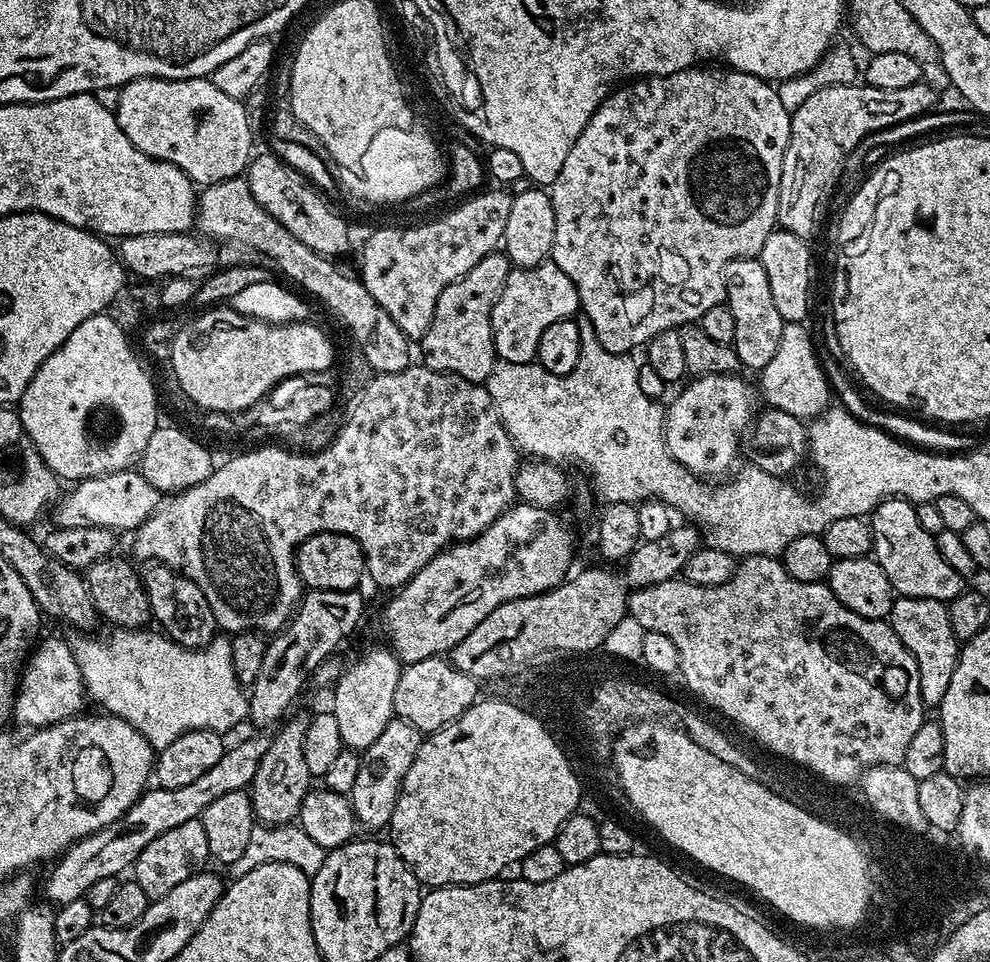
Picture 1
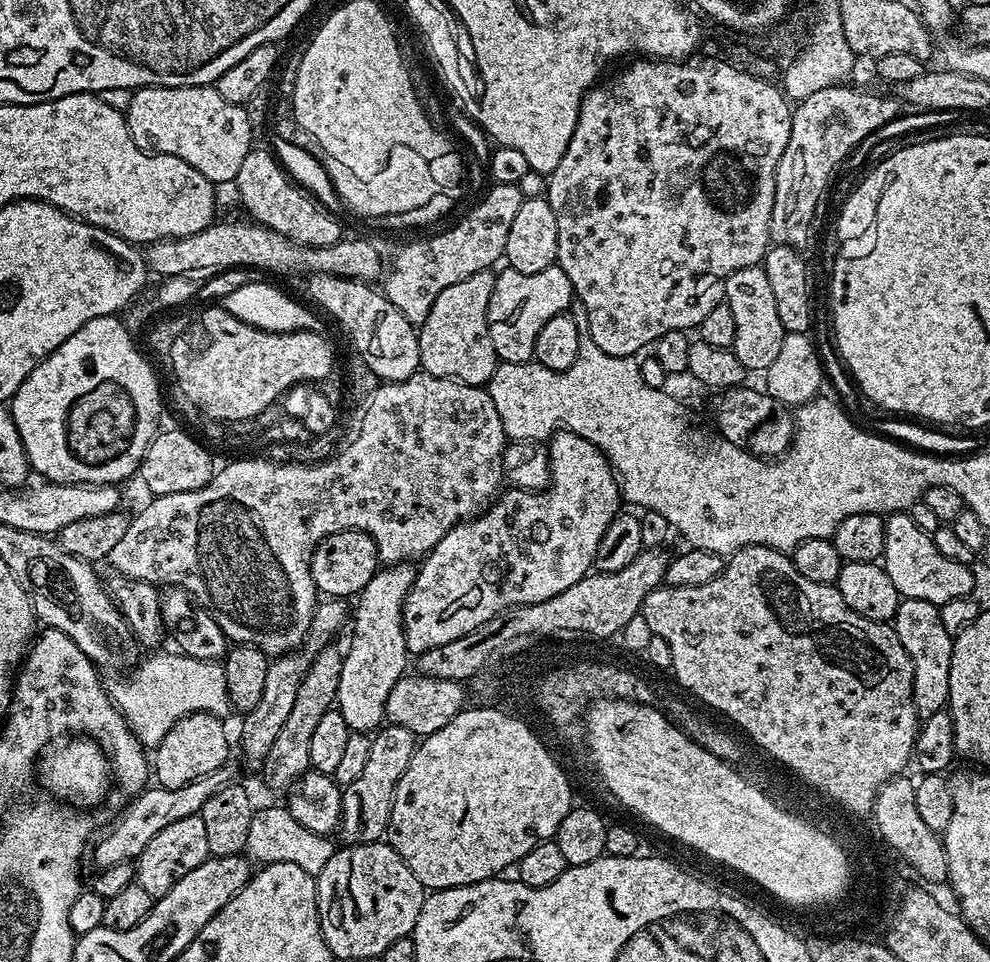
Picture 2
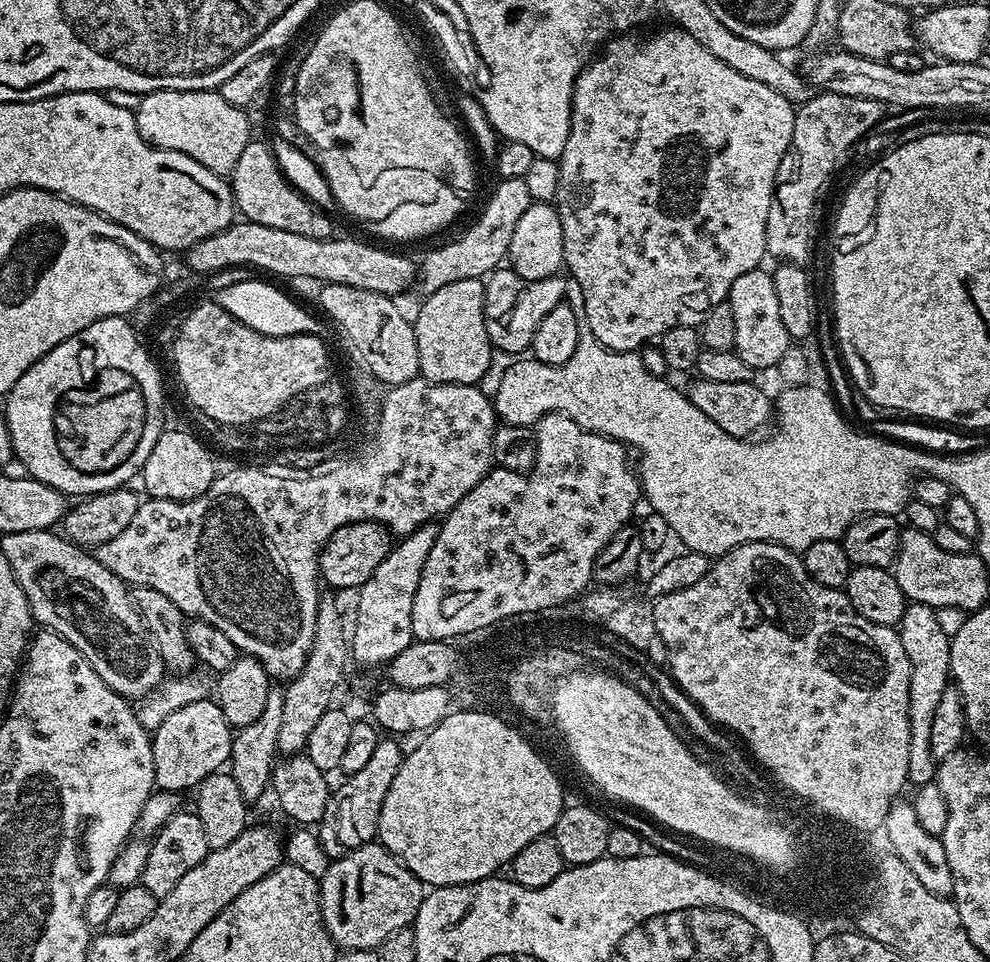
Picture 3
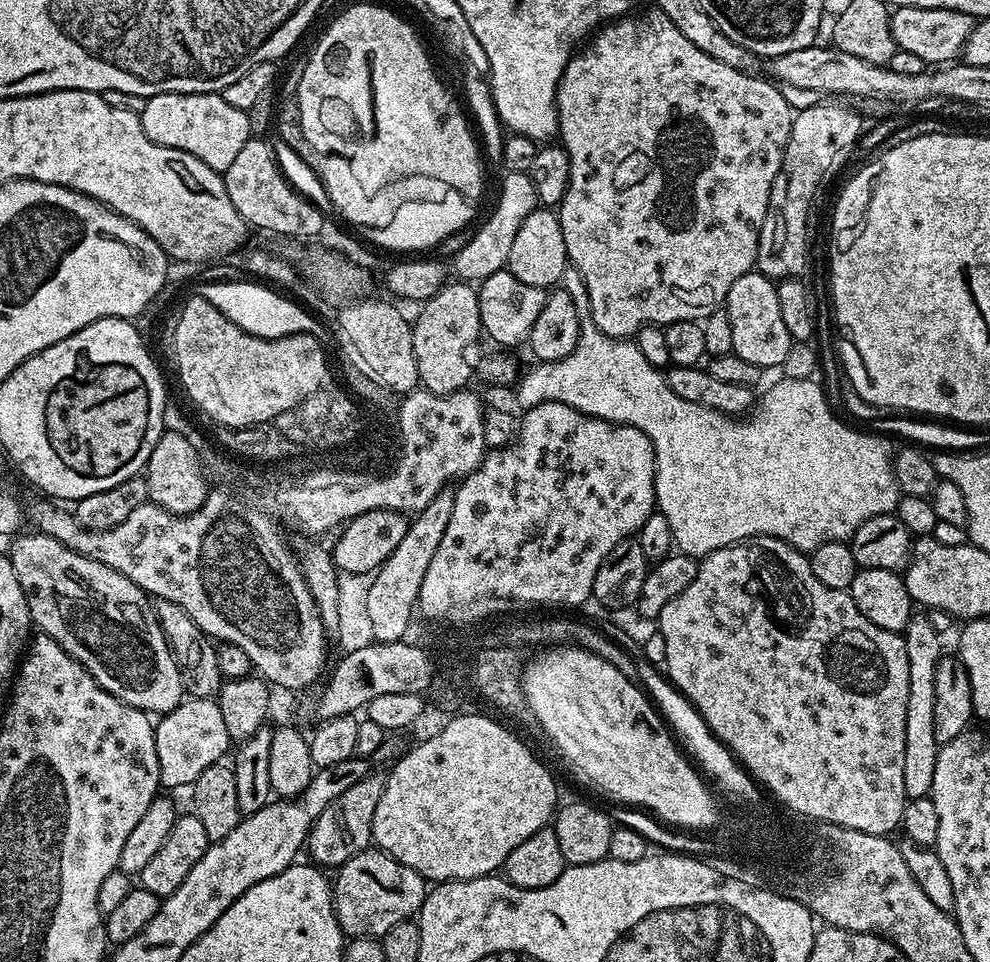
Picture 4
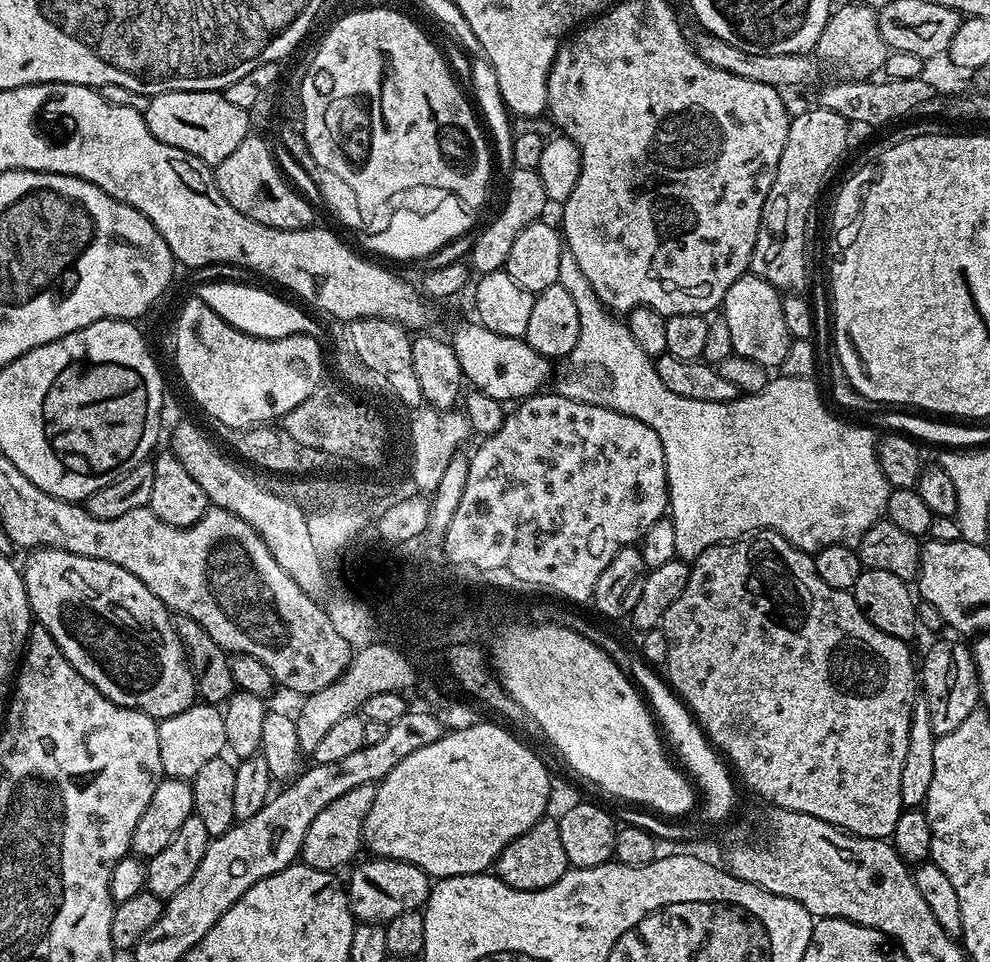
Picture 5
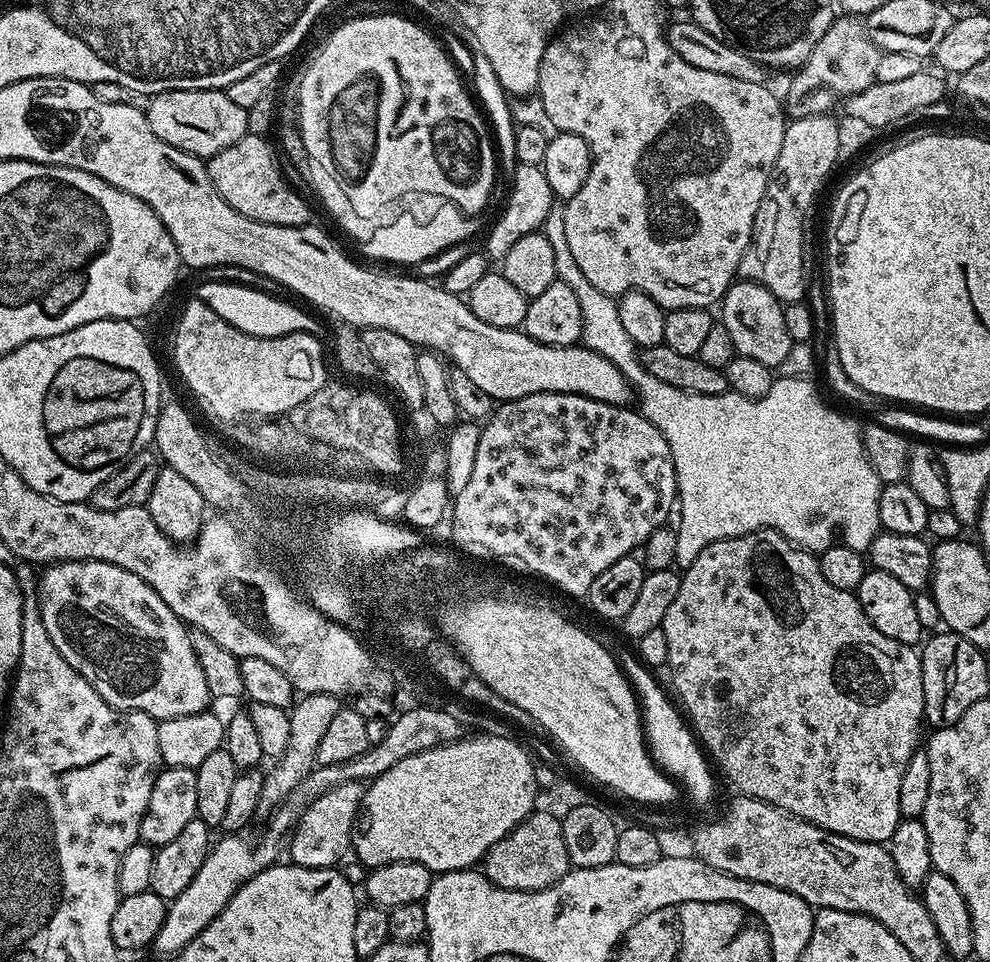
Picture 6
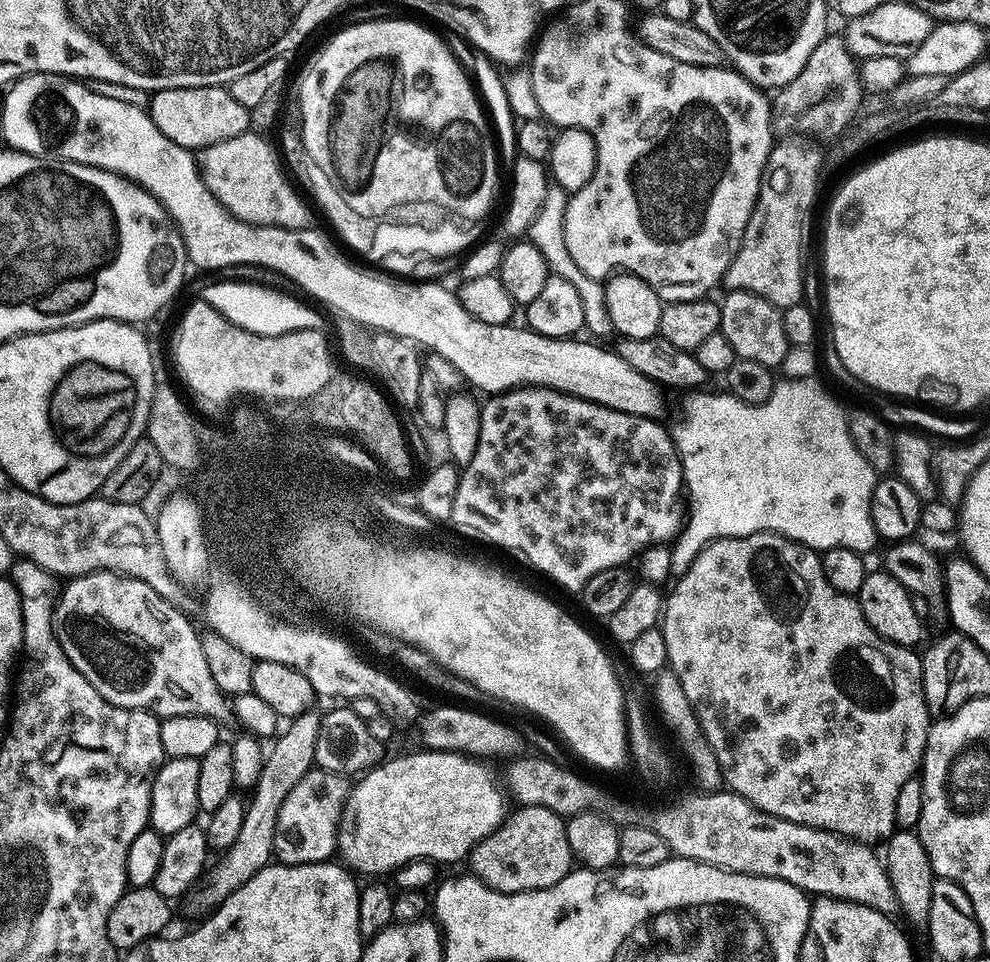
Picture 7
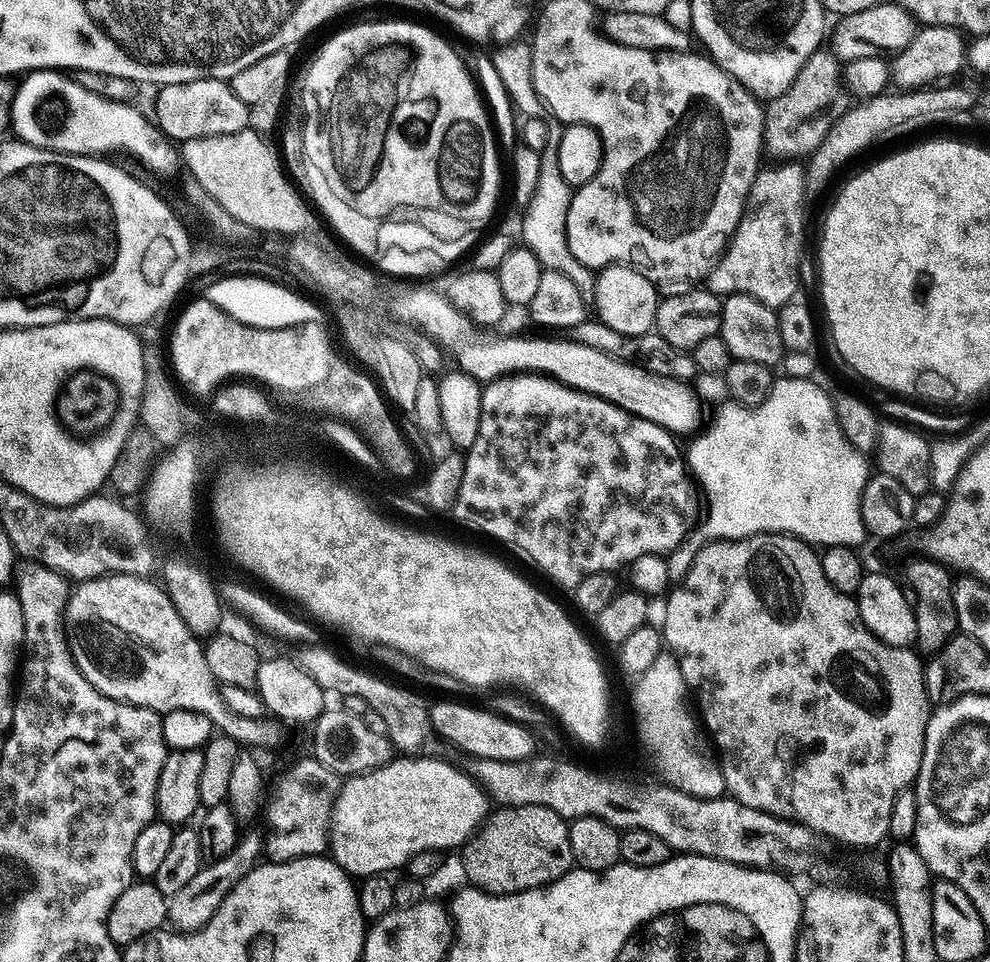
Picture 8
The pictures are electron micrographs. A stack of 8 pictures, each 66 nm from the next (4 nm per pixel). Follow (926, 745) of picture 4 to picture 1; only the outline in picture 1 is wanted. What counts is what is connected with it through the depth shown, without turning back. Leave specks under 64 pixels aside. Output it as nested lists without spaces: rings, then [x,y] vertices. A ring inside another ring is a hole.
[[[900,596],[893,599],[890,623],[894,634],[910,650],[914,662],[918,662],[918,682],[925,706],[938,706],[946,698],[946,689],[950,686],[950,677],[954,675],[954,666],[960,657],[961,645],[950,630],[950,614],[945,601],[934,598],[914,598]]]

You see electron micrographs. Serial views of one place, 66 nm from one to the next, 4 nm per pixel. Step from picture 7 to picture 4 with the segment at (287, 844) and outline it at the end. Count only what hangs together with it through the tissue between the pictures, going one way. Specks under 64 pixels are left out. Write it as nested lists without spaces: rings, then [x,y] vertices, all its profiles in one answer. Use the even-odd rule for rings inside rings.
[[[366,775],[358,782],[354,782],[354,786],[346,790],[346,794],[338,794],[338,798],[330,801],[326,810],[318,814],[318,818],[312,823],[312,829],[308,831],[306,841],[306,852],[313,856],[311,859],[317,865],[325,869],[332,867],[335,869],[346,863],[357,852],[365,851],[372,844],[374,810],[378,810],[378,802],[382,802],[384,782],[383,775]]]

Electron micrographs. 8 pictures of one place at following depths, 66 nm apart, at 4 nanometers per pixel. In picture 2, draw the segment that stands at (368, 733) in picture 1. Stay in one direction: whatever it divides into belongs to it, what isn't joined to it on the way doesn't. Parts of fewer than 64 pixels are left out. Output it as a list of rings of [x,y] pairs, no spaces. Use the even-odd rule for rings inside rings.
[[[412,562],[393,563],[391,566],[381,567],[374,574],[374,578],[370,578],[370,582],[366,582],[364,589],[355,597],[356,608],[354,604],[354,615],[350,620],[352,641],[344,652],[335,703],[342,718],[346,720],[346,726],[353,732],[368,734],[381,727],[385,719],[386,698],[390,698],[390,690],[394,690],[394,682],[398,682],[401,676],[405,675],[407,668],[404,667],[407,664],[409,667],[410,653],[404,637],[404,603],[406,594],[412,589],[412,584],[416,580],[417,571],[417,565]]]

